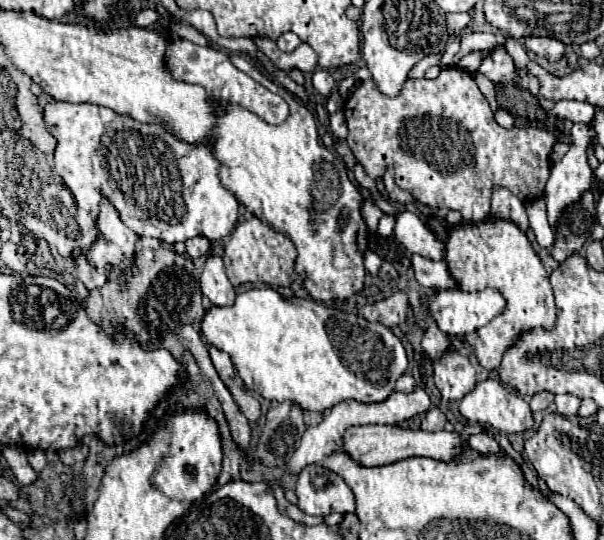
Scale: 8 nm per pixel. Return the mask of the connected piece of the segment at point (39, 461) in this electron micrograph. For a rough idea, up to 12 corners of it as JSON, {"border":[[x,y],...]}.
{"border":[[28,451],[28,463],[36,473],[46,467],[42,451]]}

